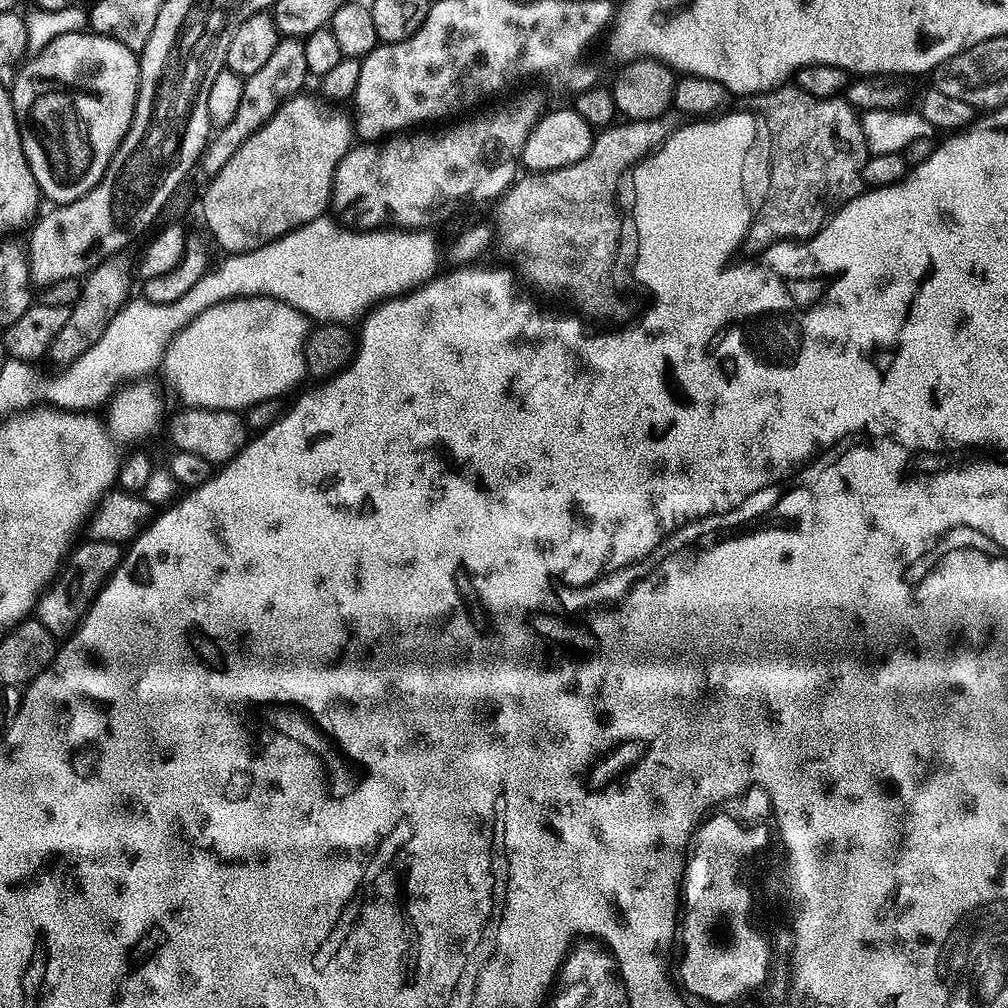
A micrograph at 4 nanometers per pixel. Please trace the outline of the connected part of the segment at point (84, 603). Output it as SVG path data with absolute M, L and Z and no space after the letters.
M89 538L84 542L85 544L77 543L69 551L62 565L62 571L44 589L44 593L36 602L35 619L40 620L42 626L55 638L67 638L80 627L80 621L88 613L88 607L122 559L122 548L119 544Z

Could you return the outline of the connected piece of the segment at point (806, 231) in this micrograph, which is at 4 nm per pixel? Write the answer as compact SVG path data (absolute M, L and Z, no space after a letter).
M781 86L772 89L766 98L757 99L754 103L753 111L767 117L773 133L776 161L774 202L770 202L766 209L766 218L761 218L758 226L749 227L752 236L746 242L747 247L758 254L771 248L773 241L803 242L818 233L830 214L839 212L842 206L860 195L865 187L862 166L866 166L870 153L857 109L851 108L843 98L812 97L806 90L795 86Z

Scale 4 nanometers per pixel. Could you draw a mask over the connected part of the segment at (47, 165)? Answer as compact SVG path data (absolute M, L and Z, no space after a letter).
M91 30L62 34L58 38L54 38L54 42L50 42L45 46L42 52L35 53L31 59L23 65L25 68L17 74L16 81L10 84L12 105L14 106L14 114L16 115L18 130L22 138L22 150L26 154L26 162L38 182L41 193L47 199L49 196L53 205L69 204L86 195L104 177L110 162L114 158L114 154L118 150L118 146L123 142L126 133L128 133L128 128L132 124L132 115L136 109L136 95L140 85L140 62L137 53L130 51L126 46L122 46L122 42L118 42L109 36L98 36Z

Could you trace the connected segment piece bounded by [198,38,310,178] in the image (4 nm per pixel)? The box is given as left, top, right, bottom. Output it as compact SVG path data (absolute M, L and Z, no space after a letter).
M282 38L278 46L274 46L274 54L270 54L270 59L258 70L258 74L245 79L242 102L238 102L238 114L234 114L233 120L226 122L226 126L215 129L198 161L199 171L204 171L208 178L216 176L218 170L222 170L222 166L226 166L230 158L234 158L238 146L242 146L242 142L246 142L250 134L258 131L291 96L297 95L307 80L310 80L310 73L306 66L303 39Z

